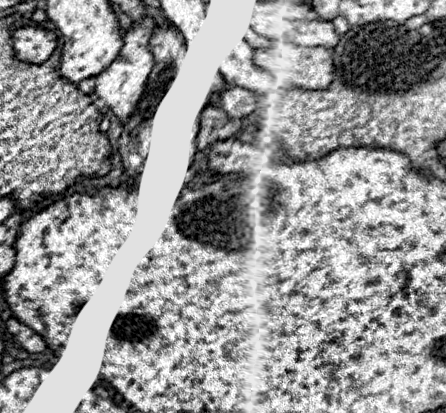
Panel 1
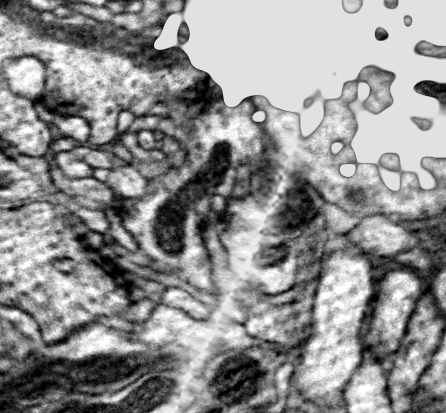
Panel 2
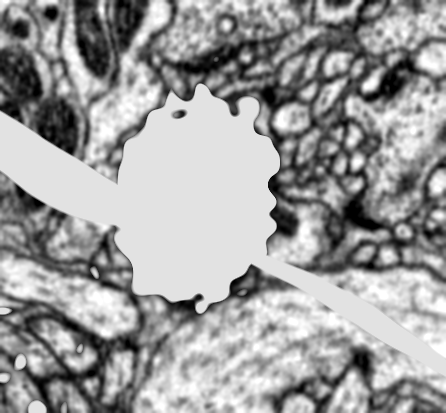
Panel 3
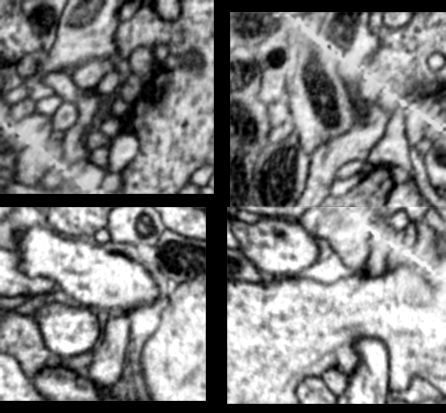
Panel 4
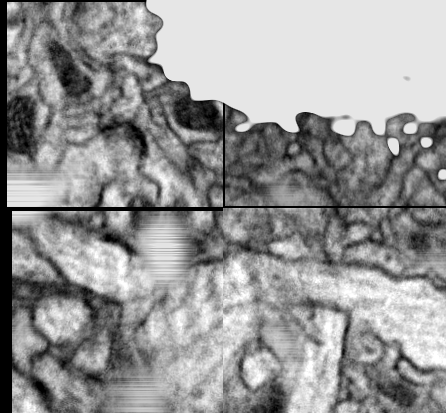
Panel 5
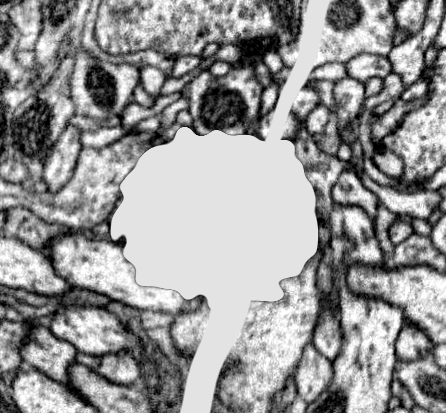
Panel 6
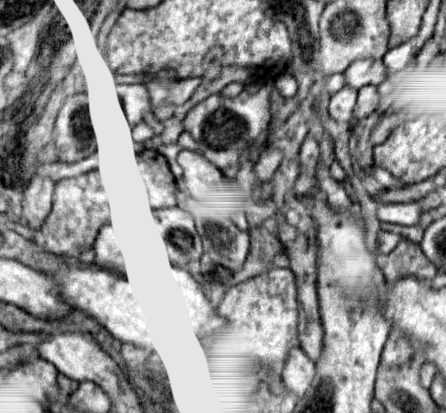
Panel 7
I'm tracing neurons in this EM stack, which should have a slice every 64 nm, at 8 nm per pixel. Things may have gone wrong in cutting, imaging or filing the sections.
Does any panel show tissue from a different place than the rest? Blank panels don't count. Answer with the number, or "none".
1

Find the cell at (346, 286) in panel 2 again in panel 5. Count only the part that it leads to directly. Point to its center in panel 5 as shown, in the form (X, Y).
(104, 268)

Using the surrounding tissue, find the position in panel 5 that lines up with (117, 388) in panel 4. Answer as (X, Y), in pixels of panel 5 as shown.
(104, 371)

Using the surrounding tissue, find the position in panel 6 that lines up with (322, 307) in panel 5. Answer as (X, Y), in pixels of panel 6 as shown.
(376, 309)

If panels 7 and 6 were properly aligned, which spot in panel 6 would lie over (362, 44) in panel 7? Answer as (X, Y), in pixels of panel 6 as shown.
(365, 38)

